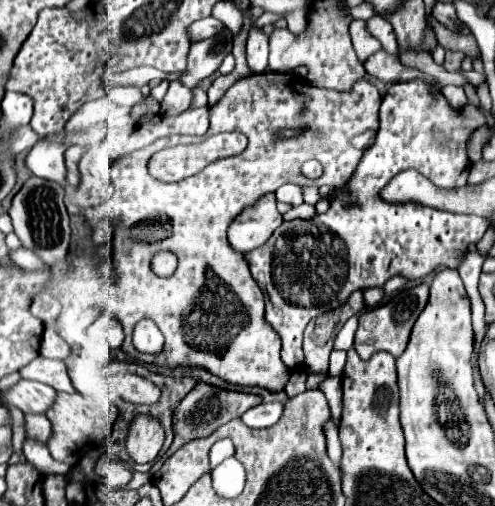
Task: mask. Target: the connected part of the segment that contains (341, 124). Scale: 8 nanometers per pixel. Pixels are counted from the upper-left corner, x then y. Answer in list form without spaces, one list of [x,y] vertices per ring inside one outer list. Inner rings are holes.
[[[258,73],[248,75],[240,81],[236,81],[220,101],[210,109],[210,129],[206,135],[214,133],[239,131],[248,138],[248,147],[240,155],[226,157],[222,161],[214,161],[214,165],[208,165],[202,173],[188,177],[180,183],[162,183],[150,177],[146,165],[148,159],[164,147],[180,145],[180,143],[192,143],[192,137],[172,135],[154,141],[152,145],[144,149],[134,149],[130,155],[120,157],[110,168],[108,177],[114,185],[114,195],[102,205],[87,207],[82,213],[90,219],[92,225],[100,223],[100,217],[108,215],[114,219],[114,237],[110,241],[112,247],[112,261],[118,269],[118,283],[108,285],[100,281],[100,259],[74,255],[72,257],[72,269],[62,281],[62,291],[68,287],[76,293],[82,293],[84,289],[90,293],[90,305],[100,307],[102,311],[112,311],[120,319],[126,339],[122,349],[144,363],[156,363],[160,367],[200,367],[210,371],[212,375],[232,383],[232,385],[246,385],[246,387],[262,387],[268,391],[282,391],[290,379],[290,373],[286,373],[286,365],[282,365],[280,359],[280,341],[278,335],[268,327],[264,319],[264,293],[260,291],[258,283],[250,275],[248,261],[242,253],[230,249],[230,243],[226,239],[228,225],[246,209],[254,207],[266,193],[274,193],[280,185],[286,181],[294,181],[296,185],[344,185],[354,175],[362,149],[354,149],[350,145],[350,139],[354,135],[364,133],[366,129],[378,127],[378,109],[380,109],[382,95],[378,89],[368,81],[360,79],[352,85],[350,91],[332,91],[332,89],[318,89],[312,87],[304,77],[292,73]],[[306,105],[306,115],[300,115],[300,109]],[[292,127],[300,129],[298,135],[276,141],[276,131]],[[308,159],[316,159],[322,163],[322,175],[318,179],[306,179],[302,177],[302,163]],[[150,217],[164,217],[164,223],[150,223]],[[168,249],[178,255],[178,269],[168,279],[162,279],[150,271],[150,259],[156,251]],[[140,319],[152,319],[162,335],[166,337],[166,347],[162,355],[146,355],[134,349],[132,345],[132,329]]]

